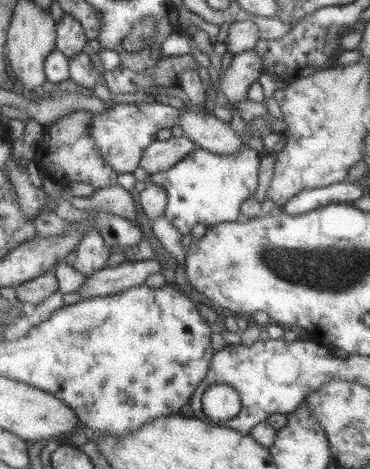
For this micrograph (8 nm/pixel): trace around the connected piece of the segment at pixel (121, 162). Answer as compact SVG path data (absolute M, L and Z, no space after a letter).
M154 101L115 104L109 110L94 114L90 134L96 139L103 159L117 173L134 173L138 168L142 153L158 137L160 129L179 130L182 110L172 107L168 102Z

